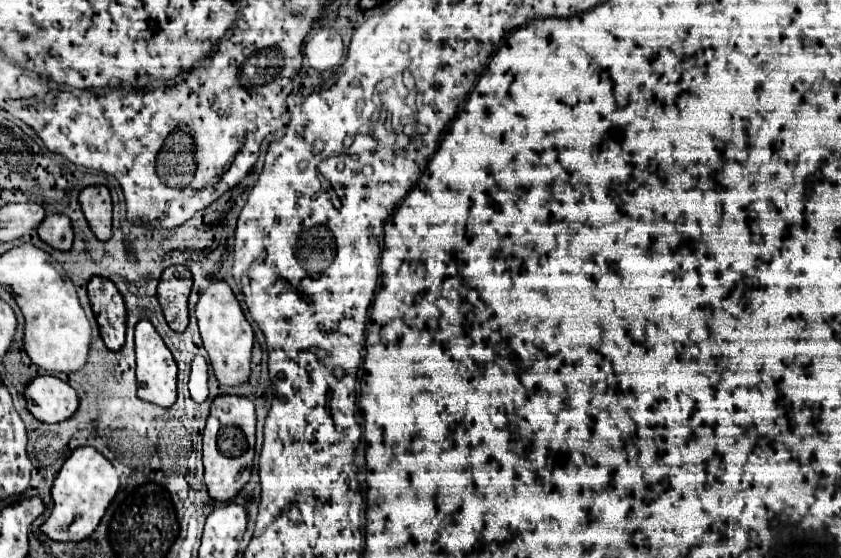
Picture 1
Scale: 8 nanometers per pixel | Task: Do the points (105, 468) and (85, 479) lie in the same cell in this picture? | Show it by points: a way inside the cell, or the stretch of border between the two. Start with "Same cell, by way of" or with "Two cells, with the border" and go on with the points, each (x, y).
Same cell, by way of (101, 480)

